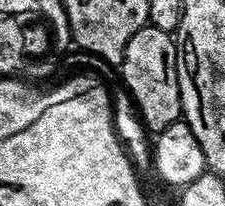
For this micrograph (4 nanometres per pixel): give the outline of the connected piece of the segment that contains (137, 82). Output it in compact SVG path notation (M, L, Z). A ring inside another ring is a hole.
M152 26L138 30L127 42L125 57L121 59L119 71L125 79L124 87L128 89L136 111L150 133L162 132L176 120L182 119L181 91L177 77L179 49L174 37L168 32Z

